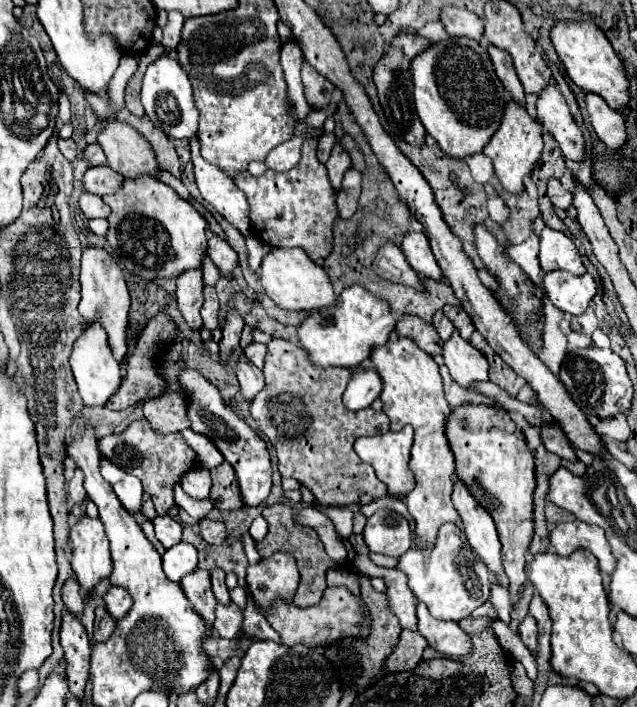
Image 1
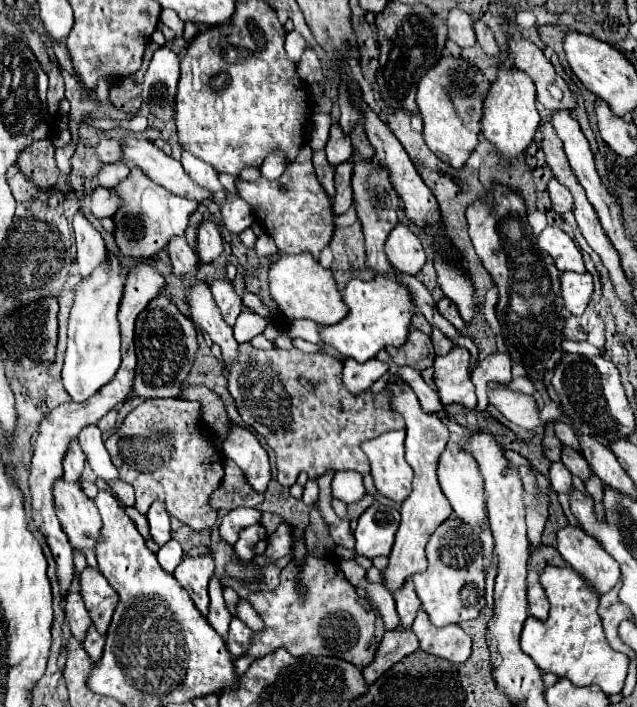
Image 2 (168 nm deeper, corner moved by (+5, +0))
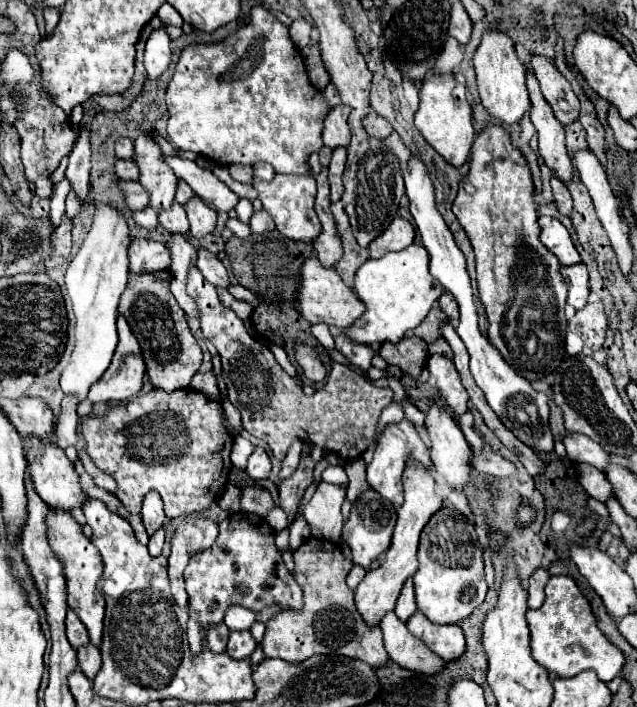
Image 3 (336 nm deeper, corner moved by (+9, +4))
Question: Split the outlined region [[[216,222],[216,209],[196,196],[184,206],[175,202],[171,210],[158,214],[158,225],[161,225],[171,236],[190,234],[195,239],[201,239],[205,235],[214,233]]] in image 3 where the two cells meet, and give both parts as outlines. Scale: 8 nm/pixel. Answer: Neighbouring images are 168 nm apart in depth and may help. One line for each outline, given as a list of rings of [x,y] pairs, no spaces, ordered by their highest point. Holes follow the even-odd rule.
[[[194,196],[184,205],[185,212],[190,224],[190,236],[201,239],[205,235],[214,233],[217,222],[215,208],[204,203],[200,197]]]
[[[176,202],[171,210],[158,214],[158,225],[161,225],[171,236],[176,234],[187,236],[190,234],[190,224],[184,206]]]

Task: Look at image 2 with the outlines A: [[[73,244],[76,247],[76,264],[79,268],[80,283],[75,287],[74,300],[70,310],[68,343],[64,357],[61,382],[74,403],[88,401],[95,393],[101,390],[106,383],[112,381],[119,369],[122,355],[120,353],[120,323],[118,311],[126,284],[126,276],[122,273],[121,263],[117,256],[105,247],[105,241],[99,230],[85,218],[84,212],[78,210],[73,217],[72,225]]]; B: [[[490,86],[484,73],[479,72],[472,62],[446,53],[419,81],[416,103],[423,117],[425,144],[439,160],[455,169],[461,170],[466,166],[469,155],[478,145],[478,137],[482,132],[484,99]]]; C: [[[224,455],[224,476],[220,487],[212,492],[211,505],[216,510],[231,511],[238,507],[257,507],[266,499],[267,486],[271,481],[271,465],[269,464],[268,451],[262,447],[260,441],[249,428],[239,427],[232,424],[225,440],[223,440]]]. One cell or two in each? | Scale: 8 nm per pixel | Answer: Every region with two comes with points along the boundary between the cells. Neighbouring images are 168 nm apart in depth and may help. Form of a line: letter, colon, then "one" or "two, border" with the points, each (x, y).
A: two, border (107, 250), (104, 263), (98, 265), (82, 278)
B: one
C: two, border (226, 459), (229, 458), (240, 468), (246, 481), (252, 488), (257, 491), (264, 491)

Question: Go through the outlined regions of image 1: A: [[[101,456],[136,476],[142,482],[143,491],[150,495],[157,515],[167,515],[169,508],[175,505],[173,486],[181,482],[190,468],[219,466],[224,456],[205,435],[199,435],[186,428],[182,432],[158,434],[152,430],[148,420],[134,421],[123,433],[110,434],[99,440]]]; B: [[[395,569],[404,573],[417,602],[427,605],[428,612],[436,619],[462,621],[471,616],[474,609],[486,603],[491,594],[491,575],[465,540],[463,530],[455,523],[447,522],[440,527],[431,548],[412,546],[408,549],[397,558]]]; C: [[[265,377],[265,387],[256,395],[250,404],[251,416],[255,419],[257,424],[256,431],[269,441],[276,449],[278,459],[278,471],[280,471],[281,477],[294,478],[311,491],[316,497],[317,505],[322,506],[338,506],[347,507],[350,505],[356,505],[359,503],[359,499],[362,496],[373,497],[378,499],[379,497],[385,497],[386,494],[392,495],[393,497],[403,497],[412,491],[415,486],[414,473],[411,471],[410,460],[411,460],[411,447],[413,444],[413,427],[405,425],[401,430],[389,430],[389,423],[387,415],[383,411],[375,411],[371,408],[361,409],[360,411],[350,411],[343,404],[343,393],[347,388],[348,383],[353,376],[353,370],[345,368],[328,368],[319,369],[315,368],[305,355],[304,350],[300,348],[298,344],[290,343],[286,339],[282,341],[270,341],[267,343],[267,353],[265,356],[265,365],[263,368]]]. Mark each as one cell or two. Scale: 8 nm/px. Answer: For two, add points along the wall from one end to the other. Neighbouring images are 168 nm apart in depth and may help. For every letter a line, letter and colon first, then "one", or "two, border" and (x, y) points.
A: two, border (181, 432), (183, 440), (193, 452), (195, 466)
B: one
C: two, border (388, 431), (360, 436), (353, 443), (353, 450), (373, 469), (386, 486), (388, 493)

